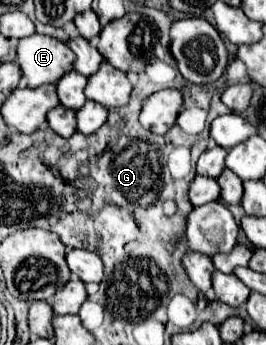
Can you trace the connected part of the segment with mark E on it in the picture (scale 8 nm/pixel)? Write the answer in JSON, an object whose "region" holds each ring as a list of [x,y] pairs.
{"region":[[[35,33],[19,41],[17,63],[27,87],[41,87],[59,81],[73,69],[73,51],[55,37]]]}

